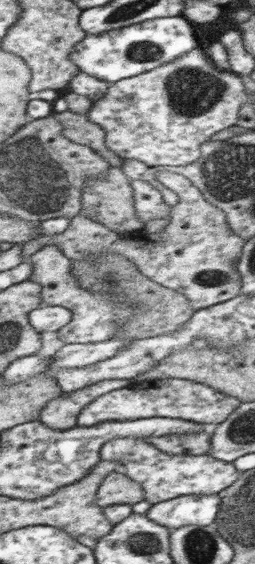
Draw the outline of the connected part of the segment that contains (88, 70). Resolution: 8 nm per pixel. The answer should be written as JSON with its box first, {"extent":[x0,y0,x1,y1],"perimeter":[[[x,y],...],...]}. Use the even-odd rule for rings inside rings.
{"extent":[73,16,197,83],"perimeter":[[[183,16],[159,17],[100,35],[87,35],[73,49],[73,60],[83,73],[95,76],[101,81],[115,83],[128,77],[141,76],[142,73],[150,72],[161,64],[180,59],[187,55],[187,52],[194,51],[195,45],[197,37],[188,19],[183,19]]]}

